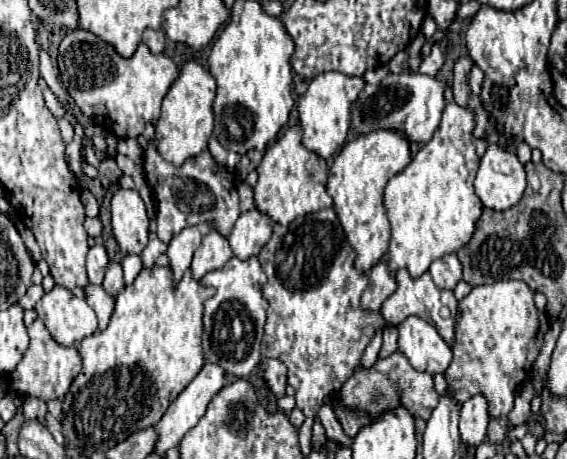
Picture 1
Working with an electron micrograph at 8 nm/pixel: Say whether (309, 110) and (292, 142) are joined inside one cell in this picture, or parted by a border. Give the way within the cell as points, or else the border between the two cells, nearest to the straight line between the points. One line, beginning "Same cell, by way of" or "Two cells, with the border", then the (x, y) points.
Two cells, with the border (299, 124), (303, 129), (302, 143), (304, 147), (327, 159), (329, 162)

